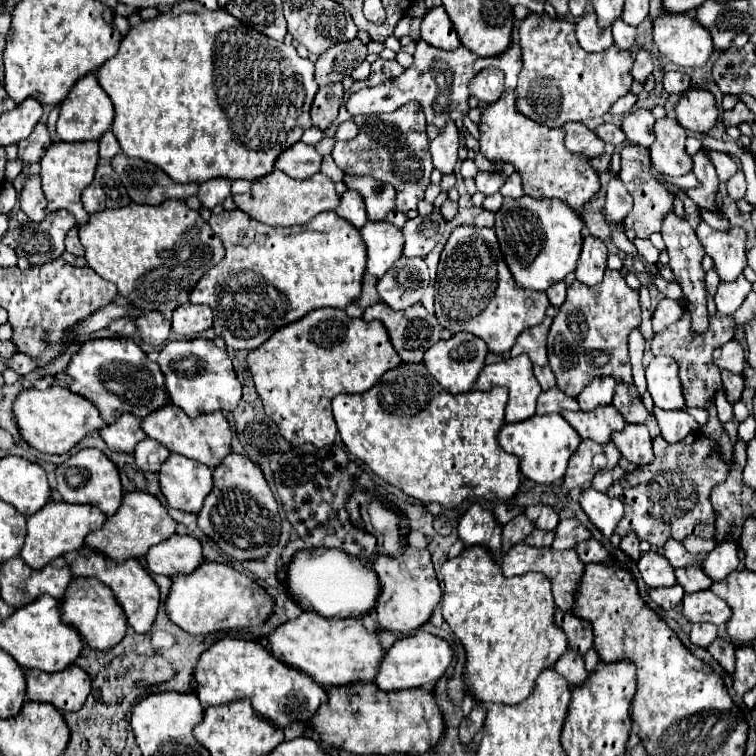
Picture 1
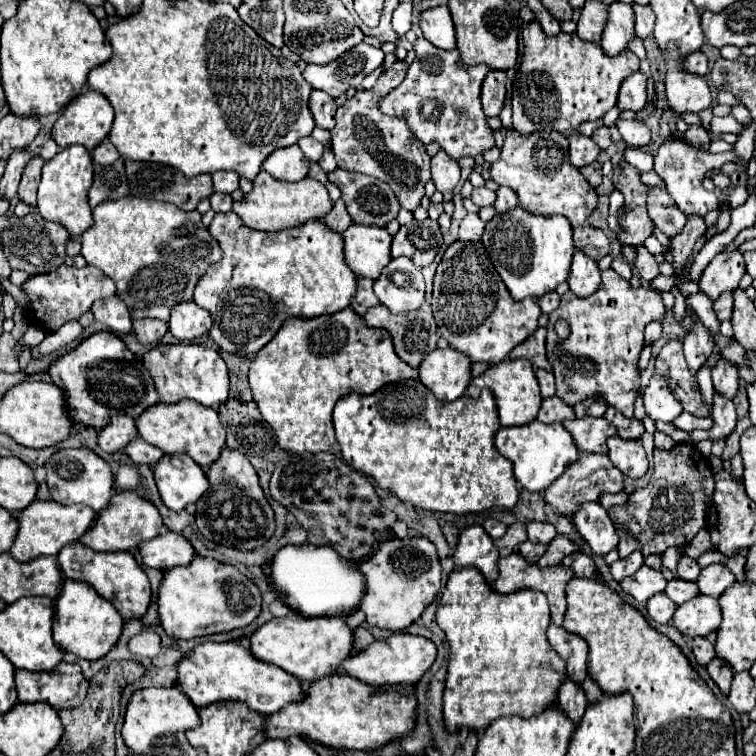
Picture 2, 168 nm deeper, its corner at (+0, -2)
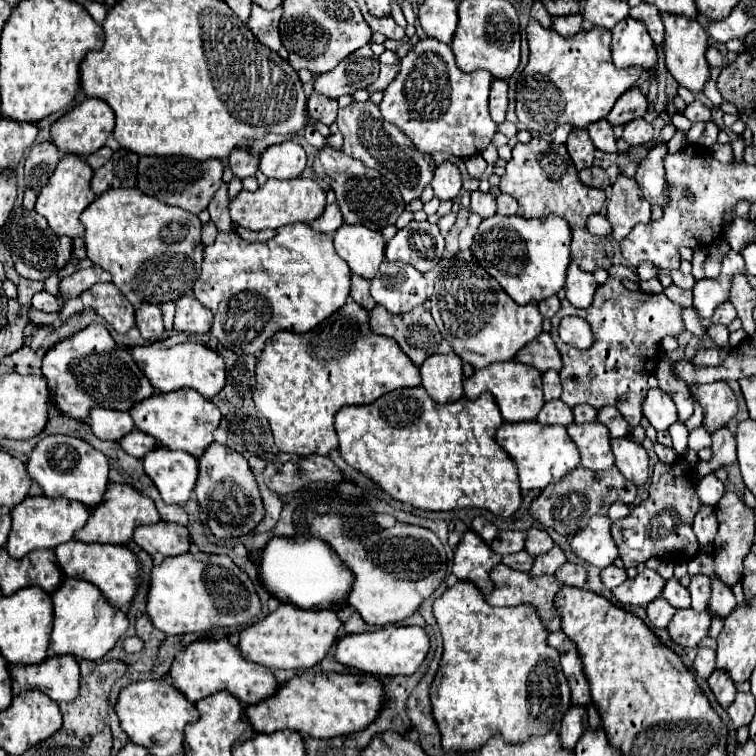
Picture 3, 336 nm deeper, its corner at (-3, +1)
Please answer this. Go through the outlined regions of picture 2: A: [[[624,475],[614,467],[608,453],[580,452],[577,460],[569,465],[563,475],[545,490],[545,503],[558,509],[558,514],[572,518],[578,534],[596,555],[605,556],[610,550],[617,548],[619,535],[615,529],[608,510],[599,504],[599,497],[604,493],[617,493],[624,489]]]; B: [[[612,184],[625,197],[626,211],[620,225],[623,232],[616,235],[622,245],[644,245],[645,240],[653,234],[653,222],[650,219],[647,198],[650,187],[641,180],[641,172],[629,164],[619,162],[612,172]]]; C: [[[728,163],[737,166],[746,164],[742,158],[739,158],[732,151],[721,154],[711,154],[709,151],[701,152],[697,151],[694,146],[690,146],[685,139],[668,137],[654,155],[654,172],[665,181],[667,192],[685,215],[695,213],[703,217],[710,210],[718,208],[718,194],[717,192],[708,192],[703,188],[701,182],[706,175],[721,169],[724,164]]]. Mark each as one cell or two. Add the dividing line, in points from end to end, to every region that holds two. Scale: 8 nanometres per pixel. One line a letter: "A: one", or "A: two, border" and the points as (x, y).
A: two, border (597, 502), (583, 503), (572, 517)
B: one
C: one

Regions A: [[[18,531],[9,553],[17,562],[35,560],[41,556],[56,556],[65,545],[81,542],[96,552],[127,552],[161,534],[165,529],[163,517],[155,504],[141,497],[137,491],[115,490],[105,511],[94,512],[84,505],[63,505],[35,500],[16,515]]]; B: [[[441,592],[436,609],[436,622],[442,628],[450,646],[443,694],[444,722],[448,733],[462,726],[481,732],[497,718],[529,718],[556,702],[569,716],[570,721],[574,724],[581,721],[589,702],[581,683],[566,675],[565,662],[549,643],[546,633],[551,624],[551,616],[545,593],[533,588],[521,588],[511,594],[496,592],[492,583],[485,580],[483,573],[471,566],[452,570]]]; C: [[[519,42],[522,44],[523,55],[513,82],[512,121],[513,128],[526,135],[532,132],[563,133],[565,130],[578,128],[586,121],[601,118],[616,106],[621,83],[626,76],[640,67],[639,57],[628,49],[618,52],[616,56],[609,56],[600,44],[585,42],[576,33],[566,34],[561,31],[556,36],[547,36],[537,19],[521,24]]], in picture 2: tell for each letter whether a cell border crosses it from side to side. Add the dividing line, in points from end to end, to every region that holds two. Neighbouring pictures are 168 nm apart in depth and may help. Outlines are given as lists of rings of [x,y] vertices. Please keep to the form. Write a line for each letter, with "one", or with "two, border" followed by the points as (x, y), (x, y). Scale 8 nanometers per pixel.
A: two, border (97, 514), (91, 526), (78, 541)
B: two, border (566, 675), (557, 689), (557, 701)
C: one

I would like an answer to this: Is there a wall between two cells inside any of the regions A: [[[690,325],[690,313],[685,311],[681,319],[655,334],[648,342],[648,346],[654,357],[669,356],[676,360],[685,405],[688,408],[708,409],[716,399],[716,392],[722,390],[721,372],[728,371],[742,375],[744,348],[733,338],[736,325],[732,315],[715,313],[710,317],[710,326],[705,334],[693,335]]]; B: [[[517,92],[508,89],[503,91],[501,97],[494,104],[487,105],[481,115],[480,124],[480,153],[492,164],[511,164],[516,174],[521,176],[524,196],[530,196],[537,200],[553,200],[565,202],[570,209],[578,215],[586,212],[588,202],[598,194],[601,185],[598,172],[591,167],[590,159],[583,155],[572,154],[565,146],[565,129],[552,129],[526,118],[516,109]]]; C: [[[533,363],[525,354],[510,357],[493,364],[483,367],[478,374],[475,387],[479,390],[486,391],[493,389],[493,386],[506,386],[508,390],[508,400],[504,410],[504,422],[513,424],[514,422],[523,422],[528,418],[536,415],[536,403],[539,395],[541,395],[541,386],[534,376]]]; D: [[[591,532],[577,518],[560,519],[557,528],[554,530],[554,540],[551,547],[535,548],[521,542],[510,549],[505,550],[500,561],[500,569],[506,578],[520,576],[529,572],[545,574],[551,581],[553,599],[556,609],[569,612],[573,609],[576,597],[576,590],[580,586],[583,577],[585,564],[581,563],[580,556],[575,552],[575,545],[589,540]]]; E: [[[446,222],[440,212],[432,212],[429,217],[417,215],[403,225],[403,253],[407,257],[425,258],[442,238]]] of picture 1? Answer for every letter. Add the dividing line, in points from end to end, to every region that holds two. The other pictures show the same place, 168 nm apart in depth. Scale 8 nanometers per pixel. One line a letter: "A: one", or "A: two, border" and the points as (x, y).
A: two, border (733, 339), (729, 339), (720, 345), (711, 355), (712, 362), (721, 371)
B: one
C: one
D: two, border (549, 547), (558, 550), (574, 549)
E: one

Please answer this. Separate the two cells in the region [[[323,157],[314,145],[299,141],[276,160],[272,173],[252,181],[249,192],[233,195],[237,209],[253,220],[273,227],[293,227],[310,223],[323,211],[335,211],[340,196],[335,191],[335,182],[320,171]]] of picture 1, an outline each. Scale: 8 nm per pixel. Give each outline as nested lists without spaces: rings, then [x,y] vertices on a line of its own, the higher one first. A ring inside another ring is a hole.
[[[299,141],[278,157],[275,169],[292,178],[303,180],[320,171],[322,160],[323,157],[314,145]]]
[[[279,169],[252,181],[249,192],[233,195],[237,209],[253,220],[273,227],[293,227],[310,223],[323,211],[335,211],[340,204],[340,196],[335,191],[335,182],[321,171],[309,178],[298,180],[287,176]]]

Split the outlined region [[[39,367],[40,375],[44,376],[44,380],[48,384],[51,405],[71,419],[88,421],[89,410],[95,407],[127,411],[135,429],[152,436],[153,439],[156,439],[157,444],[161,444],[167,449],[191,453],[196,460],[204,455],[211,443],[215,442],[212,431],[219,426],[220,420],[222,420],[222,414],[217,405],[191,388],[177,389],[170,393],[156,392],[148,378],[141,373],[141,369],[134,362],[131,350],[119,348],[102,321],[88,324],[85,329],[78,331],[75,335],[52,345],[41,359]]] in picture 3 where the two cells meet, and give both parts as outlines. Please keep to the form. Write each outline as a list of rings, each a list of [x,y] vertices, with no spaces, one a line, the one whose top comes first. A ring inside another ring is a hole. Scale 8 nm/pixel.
[[[102,321],[88,324],[85,329],[78,331],[75,335],[52,345],[41,359],[39,367],[40,375],[44,376],[44,380],[48,384],[51,405],[63,415],[78,421],[88,421],[91,408],[101,407],[102,409],[129,411],[133,405],[137,405],[143,399],[156,393],[148,378],[141,373],[141,369],[134,362],[131,350],[119,348]]]
[[[191,388],[177,389],[170,393],[156,392],[137,405],[133,405],[127,412],[130,414],[135,429],[152,436],[157,444],[167,449],[191,453],[196,460],[204,455],[211,443],[215,442],[212,431],[222,420],[222,414],[217,405]]]

